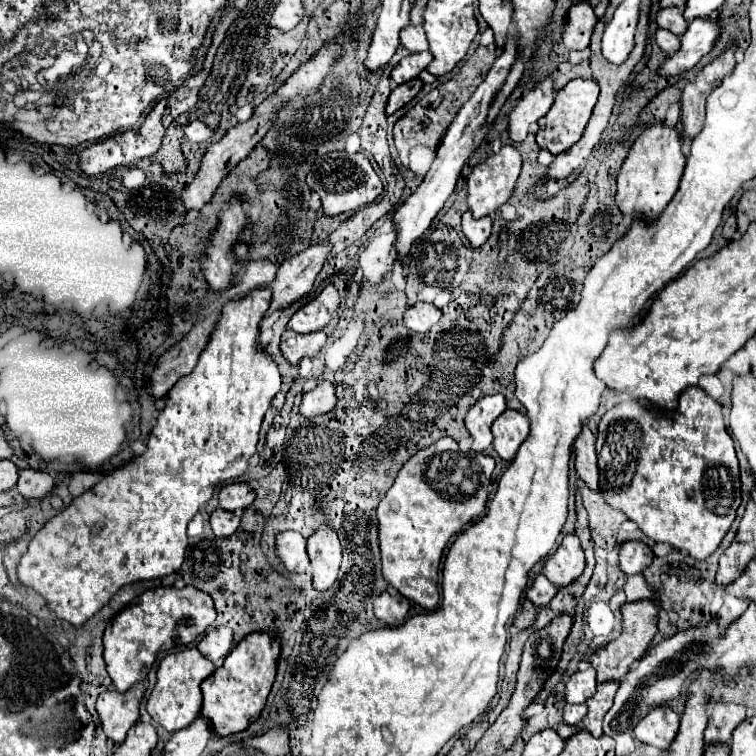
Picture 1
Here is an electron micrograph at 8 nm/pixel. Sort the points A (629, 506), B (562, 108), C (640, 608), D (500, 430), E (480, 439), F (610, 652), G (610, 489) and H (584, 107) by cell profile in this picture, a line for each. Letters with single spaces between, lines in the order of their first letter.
A G
B H
C F
D
E

